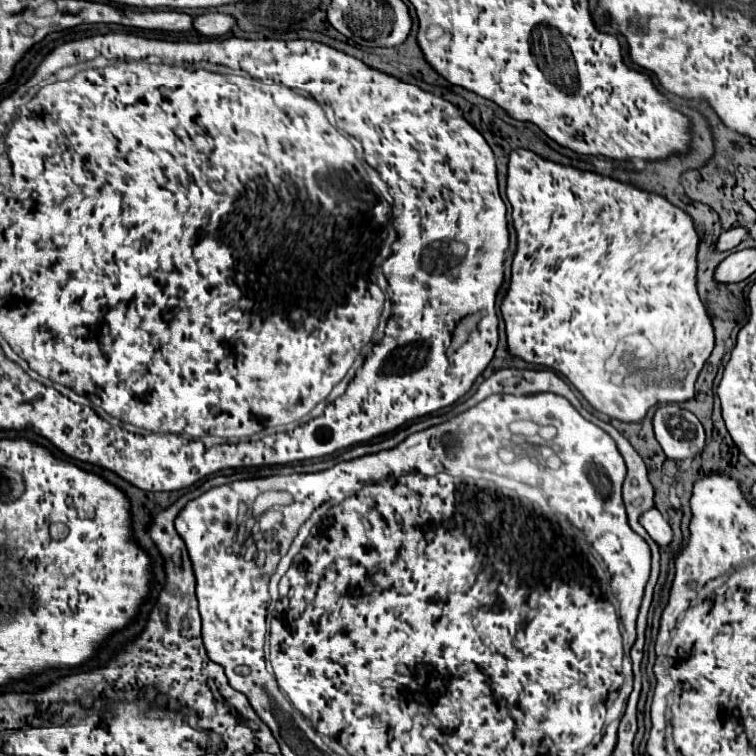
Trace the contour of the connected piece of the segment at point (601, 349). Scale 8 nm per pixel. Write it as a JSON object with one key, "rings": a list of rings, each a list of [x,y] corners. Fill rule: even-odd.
{"rings":[[[517,149],[509,157],[509,175],[507,175],[507,197],[513,205],[513,227],[517,231],[517,253],[513,259],[513,273],[511,273],[511,287],[503,299],[501,313],[507,327],[507,341],[509,351],[521,357],[527,363],[547,367],[563,377],[567,377],[579,393],[601,413],[635,423],[641,421],[649,407],[661,403],[683,403],[693,397],[695,379],[713,351],[715,337],[711,317],[707,315],[705,305],[697,293],[697,245],[699,237],[693,227],[691,217],[677,209],[675,205],[667,203],[667,199],[641,191],[633,185],[615,181],[611,177],[601,177],[597,173],[579,171],[573,167],[563,167],[559,163],[551,163],[531,151]]]}

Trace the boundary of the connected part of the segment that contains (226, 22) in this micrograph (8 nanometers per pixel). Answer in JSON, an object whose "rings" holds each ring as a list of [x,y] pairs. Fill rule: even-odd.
{"rings":[[[205,13],[193,19],[193,29],[205,37],[225,35],[233,27],[235,27],[235,19],[223,13]]]}

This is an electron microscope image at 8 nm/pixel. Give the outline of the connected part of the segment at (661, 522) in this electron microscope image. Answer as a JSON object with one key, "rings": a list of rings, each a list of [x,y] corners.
{"rings":[[[649,509],[647,513],[643,513],[643,517],[639,519],[639,523],[645,527],[645,531],[649,533],[649,537],[657,543],[657,545],[669,545],[673,539],[673,531],[669,527],[669,523],[665,521],[665,517],[657,511],[657,509]]]}

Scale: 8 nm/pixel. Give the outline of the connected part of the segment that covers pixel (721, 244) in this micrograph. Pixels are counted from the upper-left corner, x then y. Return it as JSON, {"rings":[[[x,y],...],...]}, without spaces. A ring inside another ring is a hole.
{"rings":[[[743,227],[723,231],[723,233],[719,235],[719,239],[717,239],[715,249],[719,249],[719,251],[731,251],[731,249],[735,249],[735,247],[739,245],[739,241],[741,241],[745,235],[747,235],[747,229],[743,229]]]}

